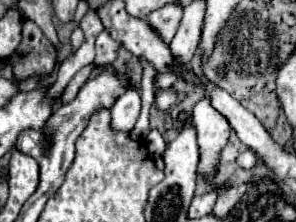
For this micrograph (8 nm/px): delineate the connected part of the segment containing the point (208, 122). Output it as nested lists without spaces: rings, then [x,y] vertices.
[[[200,99],[192,111],[192,125],[198,131],[198,145],[200,145],[200,163],[198,173],[206,183],[212,183],[218,169],[218,159],[226,141],[230,137],[228,121],[208,105],[208,99]]]

